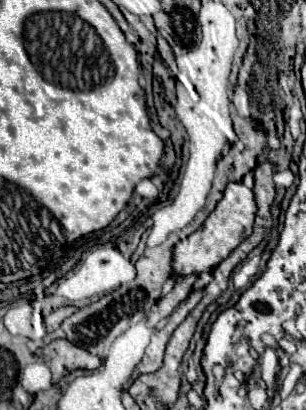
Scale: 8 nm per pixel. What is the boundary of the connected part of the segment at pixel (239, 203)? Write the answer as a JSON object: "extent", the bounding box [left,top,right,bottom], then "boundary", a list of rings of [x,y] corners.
{"extent":[174,183,256,277],"boundary":[[[228,183],[224,189],[224,197],[218,201],[216,209],[208,215],[200,229],[188,235],[184,241],[176,243],[174,247],[174,273],[184,277],[190,273],[202,273],[214,269],[222,259],[226,259],[244,239],[252,233],[252,223],[256,215],[256,199],[254,191],[244,183]]]}

